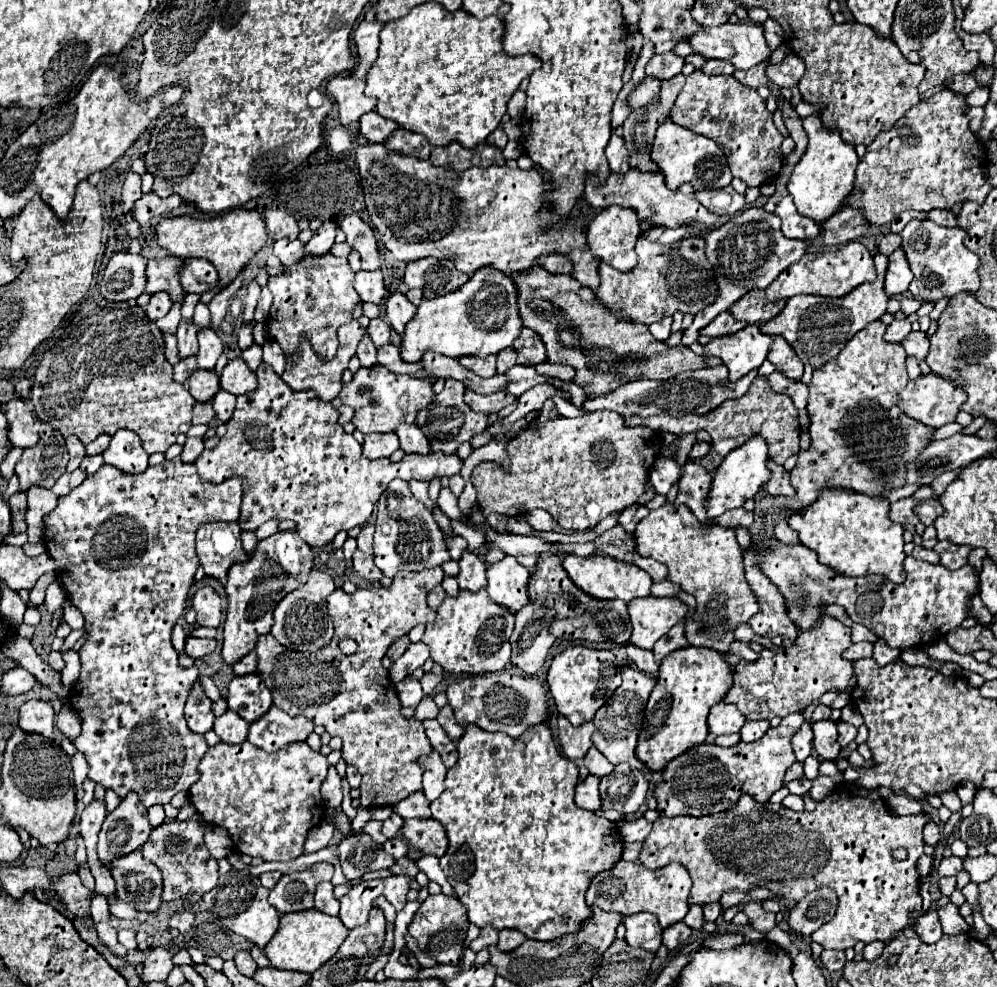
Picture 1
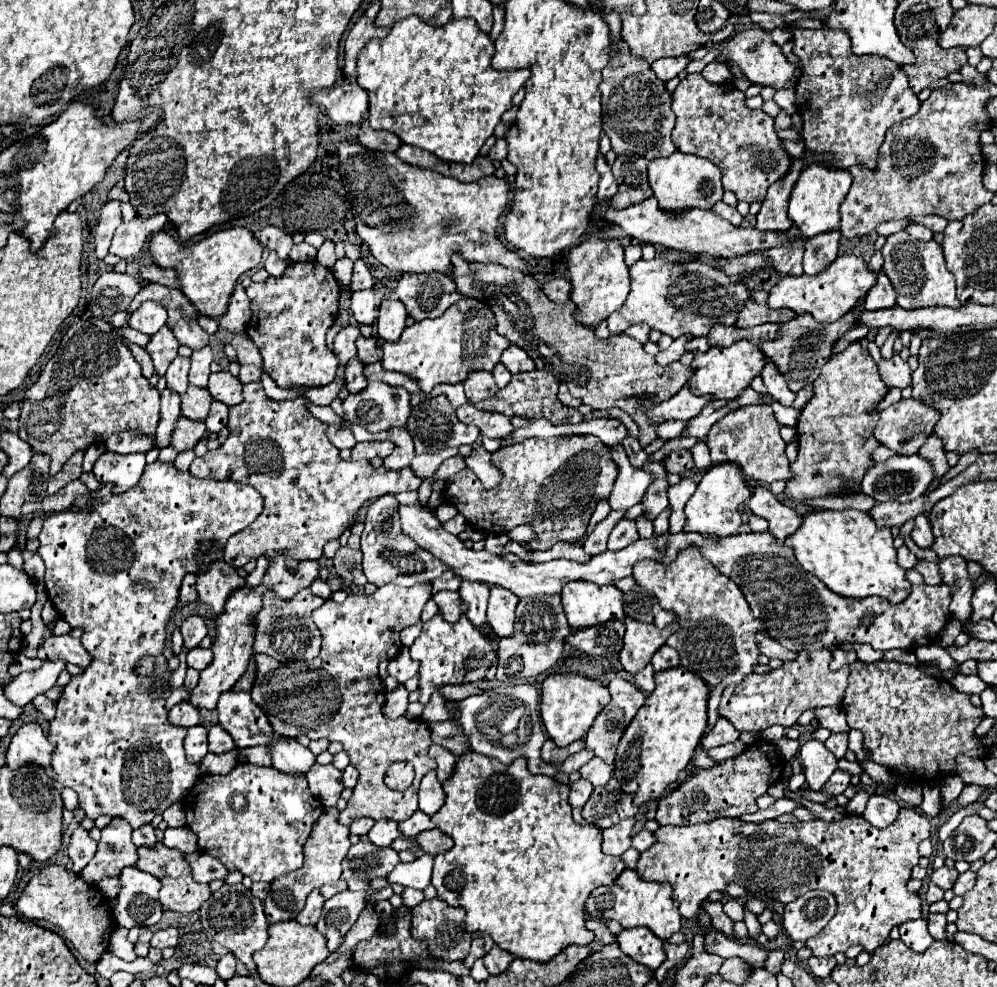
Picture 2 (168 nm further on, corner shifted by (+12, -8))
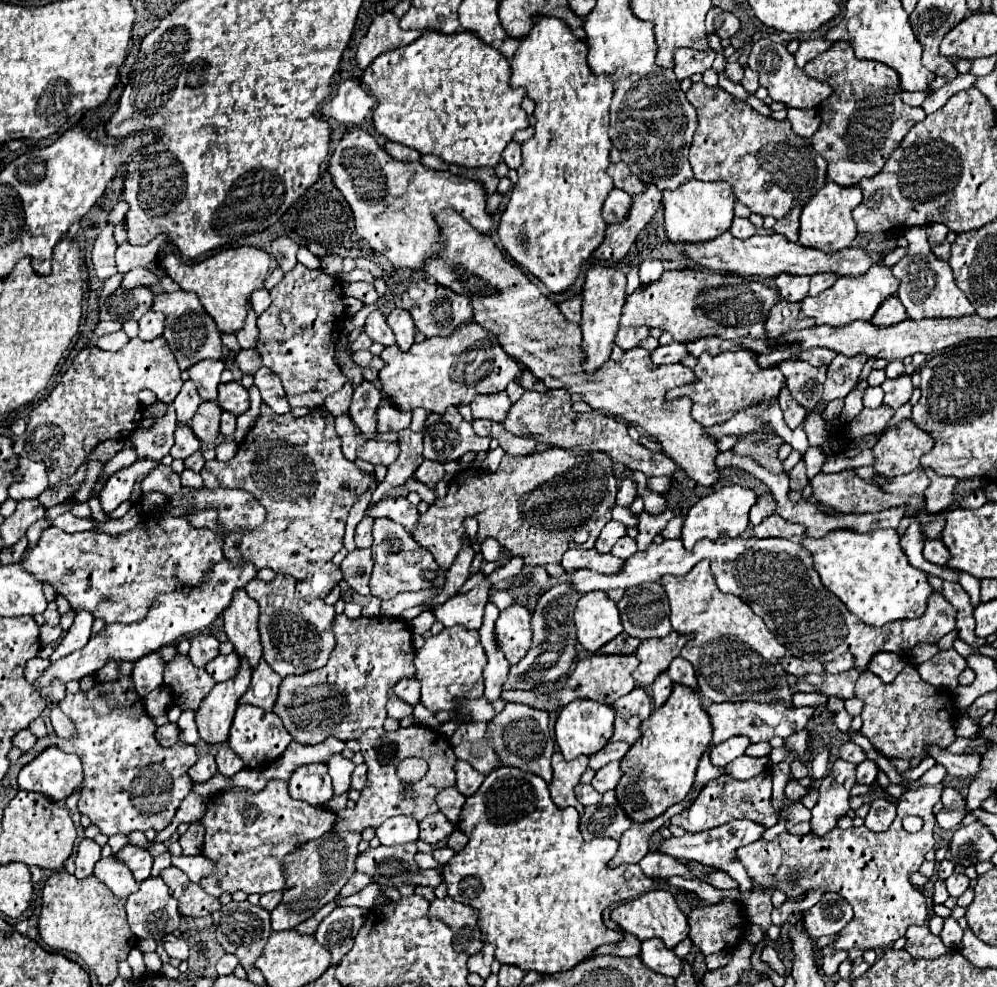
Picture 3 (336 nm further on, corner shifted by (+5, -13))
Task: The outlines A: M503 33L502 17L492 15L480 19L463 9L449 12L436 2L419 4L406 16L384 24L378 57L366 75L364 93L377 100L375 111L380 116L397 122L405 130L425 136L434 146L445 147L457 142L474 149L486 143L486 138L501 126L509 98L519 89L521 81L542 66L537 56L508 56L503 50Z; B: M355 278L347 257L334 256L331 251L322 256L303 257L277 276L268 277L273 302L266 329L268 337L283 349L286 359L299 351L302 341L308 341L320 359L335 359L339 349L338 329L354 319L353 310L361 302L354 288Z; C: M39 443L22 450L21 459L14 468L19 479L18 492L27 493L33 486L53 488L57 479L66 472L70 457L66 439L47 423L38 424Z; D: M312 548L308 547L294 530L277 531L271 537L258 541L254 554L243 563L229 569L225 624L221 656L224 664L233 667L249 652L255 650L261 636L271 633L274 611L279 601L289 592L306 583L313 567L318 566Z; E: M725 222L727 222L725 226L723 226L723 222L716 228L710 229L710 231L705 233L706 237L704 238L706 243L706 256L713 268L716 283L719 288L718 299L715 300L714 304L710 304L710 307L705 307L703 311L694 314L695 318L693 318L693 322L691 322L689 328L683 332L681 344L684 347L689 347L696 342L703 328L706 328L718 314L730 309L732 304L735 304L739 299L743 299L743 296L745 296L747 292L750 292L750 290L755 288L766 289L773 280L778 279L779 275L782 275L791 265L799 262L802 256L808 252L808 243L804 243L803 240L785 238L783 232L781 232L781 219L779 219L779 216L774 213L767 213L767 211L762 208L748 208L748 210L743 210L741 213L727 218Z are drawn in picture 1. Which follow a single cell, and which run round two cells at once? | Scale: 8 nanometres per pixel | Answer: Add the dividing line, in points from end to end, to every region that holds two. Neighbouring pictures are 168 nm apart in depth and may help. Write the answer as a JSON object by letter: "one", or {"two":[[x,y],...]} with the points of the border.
{"A":"one","B":"one","C":"one","D":"one","E":"one"}

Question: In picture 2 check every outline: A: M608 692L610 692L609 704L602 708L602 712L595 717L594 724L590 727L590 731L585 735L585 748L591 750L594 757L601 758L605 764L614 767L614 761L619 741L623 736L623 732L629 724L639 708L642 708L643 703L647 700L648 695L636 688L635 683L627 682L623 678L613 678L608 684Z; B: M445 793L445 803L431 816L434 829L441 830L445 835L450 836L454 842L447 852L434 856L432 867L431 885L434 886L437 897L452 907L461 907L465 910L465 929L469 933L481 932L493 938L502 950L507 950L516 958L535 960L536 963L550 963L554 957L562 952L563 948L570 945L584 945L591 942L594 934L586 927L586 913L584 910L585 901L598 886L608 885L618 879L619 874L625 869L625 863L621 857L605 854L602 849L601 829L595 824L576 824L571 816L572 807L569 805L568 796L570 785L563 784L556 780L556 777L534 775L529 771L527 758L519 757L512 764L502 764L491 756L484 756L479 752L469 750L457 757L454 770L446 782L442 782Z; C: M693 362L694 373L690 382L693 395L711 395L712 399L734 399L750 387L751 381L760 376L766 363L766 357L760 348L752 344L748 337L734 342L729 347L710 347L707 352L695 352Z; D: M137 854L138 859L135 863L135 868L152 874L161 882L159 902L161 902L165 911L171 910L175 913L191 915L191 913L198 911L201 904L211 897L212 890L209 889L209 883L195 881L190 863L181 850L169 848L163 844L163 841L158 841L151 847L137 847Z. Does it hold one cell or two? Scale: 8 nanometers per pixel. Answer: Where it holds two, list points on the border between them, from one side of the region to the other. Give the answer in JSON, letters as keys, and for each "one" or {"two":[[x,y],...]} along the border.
{"A":"one","B":"one","C":"one","D":"one"}

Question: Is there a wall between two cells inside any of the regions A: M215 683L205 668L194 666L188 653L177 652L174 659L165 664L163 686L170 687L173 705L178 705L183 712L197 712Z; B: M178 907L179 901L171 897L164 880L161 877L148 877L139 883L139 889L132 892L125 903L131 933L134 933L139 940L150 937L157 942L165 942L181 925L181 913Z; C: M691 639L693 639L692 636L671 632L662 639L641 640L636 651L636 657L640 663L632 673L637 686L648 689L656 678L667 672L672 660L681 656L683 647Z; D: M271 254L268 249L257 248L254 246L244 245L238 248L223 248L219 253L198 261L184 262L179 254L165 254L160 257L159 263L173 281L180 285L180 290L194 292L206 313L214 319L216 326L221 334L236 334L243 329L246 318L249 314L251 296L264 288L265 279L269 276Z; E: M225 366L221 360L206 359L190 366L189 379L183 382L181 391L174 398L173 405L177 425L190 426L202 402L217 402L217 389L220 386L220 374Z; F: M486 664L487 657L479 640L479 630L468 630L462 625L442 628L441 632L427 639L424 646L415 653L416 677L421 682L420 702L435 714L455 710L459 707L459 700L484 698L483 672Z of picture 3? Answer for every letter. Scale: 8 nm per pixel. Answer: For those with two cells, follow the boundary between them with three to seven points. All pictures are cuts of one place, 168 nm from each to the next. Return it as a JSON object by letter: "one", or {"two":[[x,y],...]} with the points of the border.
{"A":"one","B":"one","C":"one","D":"one","E":{"two":[[189,379],[195,384],[195,389],[203,401]]},"F":"one"}

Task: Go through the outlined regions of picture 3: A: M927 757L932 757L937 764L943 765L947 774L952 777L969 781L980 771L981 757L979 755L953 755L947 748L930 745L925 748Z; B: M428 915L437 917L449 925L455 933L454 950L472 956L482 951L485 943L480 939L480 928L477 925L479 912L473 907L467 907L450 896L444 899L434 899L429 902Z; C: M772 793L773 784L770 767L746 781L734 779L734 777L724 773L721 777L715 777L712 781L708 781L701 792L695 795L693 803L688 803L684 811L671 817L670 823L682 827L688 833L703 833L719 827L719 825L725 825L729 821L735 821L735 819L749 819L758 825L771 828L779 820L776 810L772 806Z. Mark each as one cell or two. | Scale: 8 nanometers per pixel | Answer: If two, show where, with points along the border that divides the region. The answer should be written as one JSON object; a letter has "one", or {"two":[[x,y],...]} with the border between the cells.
{"A":"one","B":"one","C":"one"}

